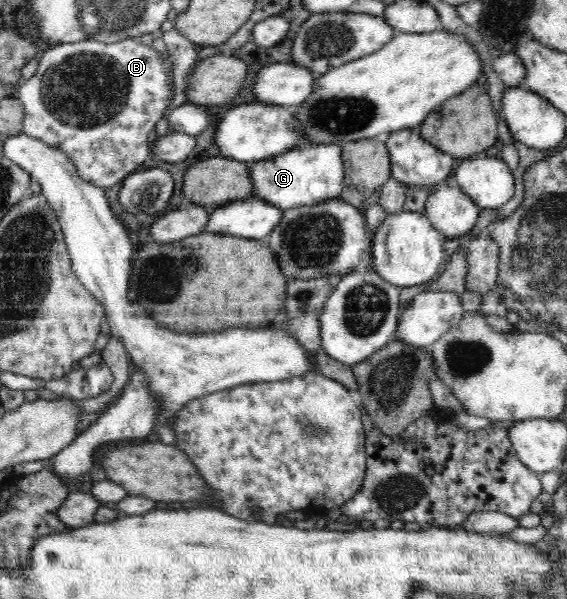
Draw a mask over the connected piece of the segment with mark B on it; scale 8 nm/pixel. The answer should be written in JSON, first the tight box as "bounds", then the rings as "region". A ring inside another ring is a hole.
{"bounds":[16,37,173,189],"region":[[[139,37],[118,43],[86,39],[80,43],[49,45],[39,58],[37,73],[17,87],[16,97],[25,111],[23,133],[63,151],[76,165],[80,179],[103,189],[116,185],[150,159],[148,135],[173,99],[172,59],[164,59],[152,46],[143,45]]]}

